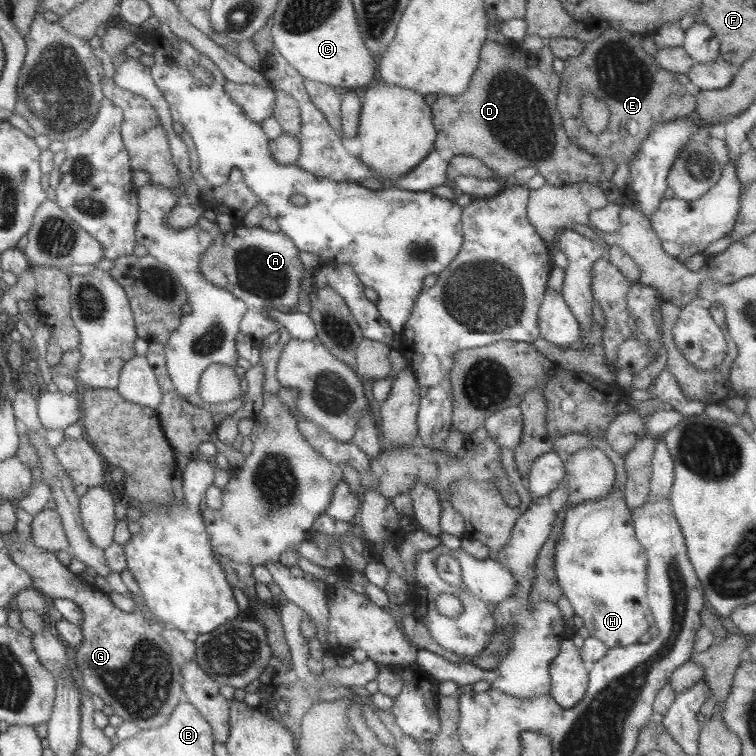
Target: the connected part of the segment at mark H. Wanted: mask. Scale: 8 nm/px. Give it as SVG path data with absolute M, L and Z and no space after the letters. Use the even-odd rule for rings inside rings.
M620 490L609 492L601 500L589 500L565 508L561 536L557 536L555 542L553 568L574 616L583 619L588 636L599 640L607 649L637 645L649 626L654 625L647 603L647 556L635 538L630 510Z

